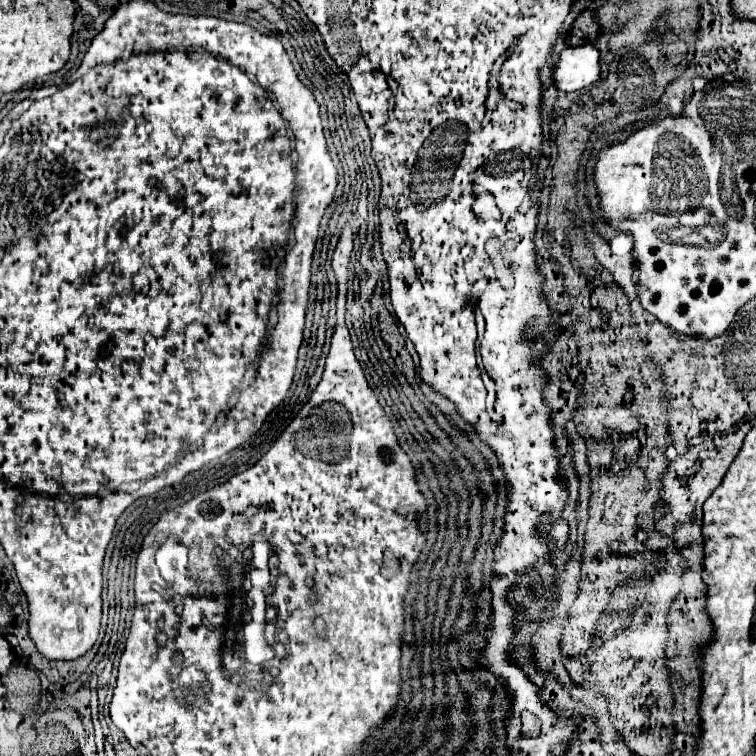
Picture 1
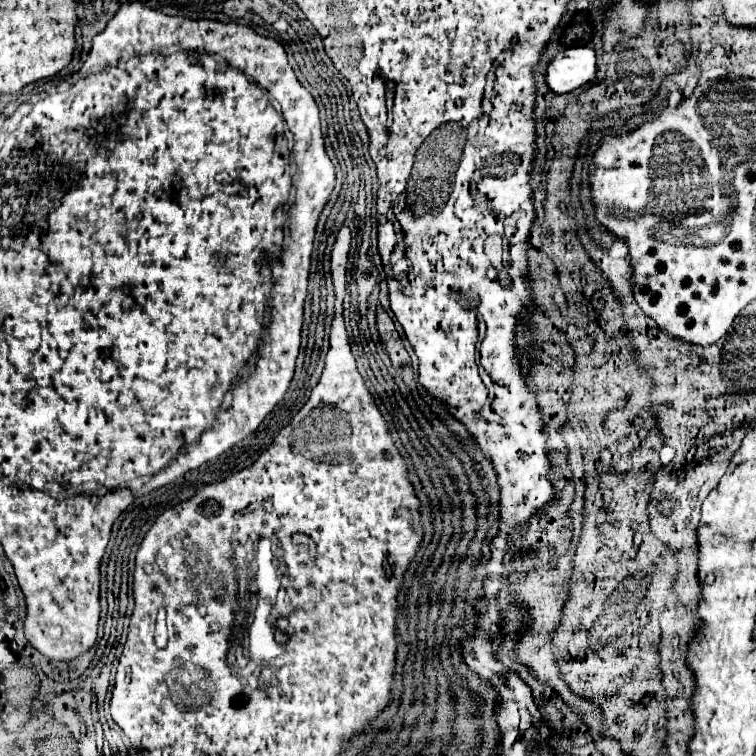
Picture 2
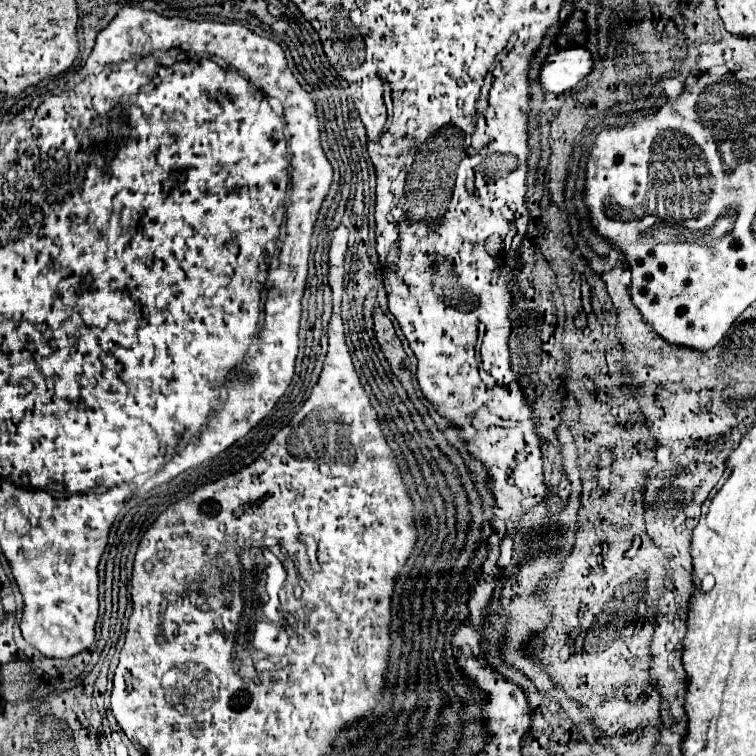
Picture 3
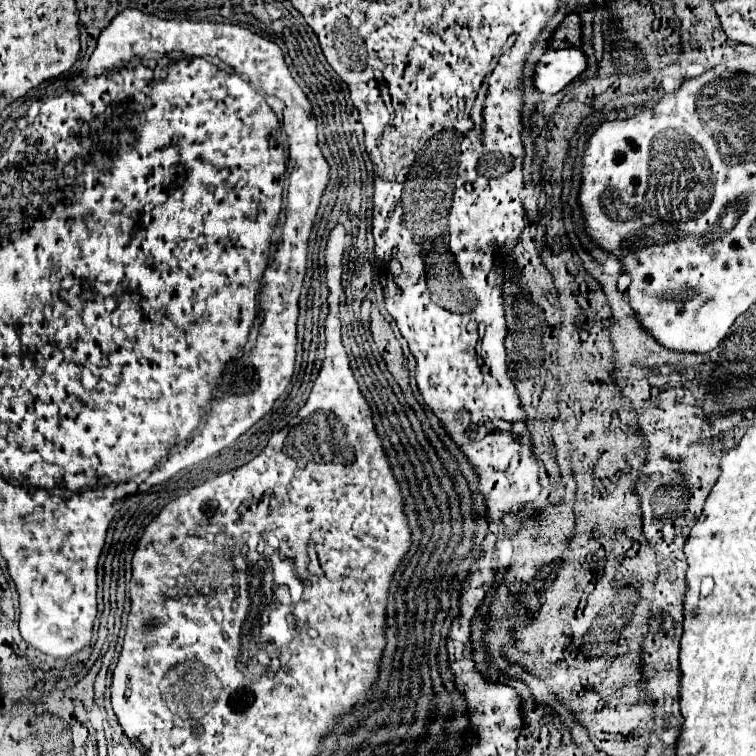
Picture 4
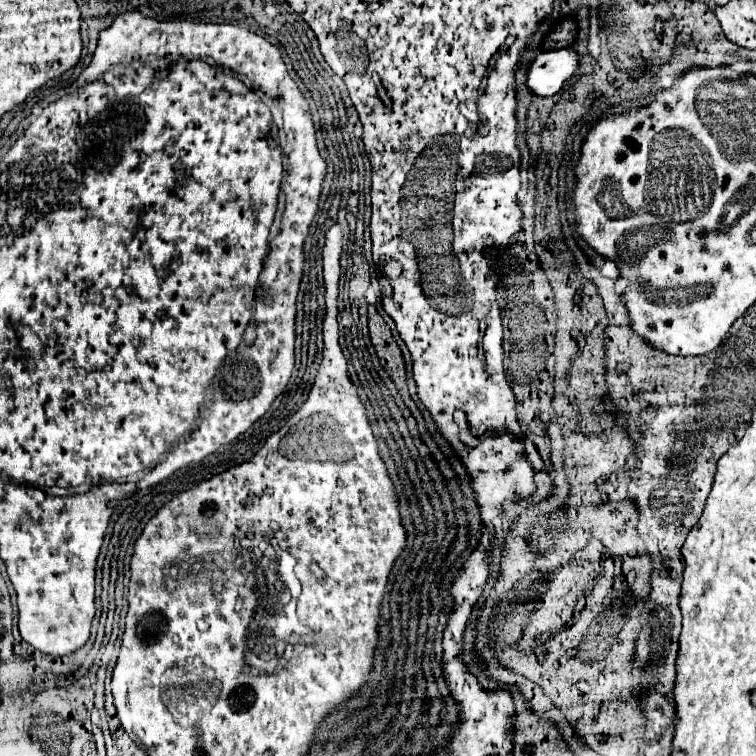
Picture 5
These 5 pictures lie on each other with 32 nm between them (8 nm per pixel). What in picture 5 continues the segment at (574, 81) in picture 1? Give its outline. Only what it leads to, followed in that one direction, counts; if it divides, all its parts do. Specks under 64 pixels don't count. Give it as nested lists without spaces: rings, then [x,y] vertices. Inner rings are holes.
[[[572,48],[542,52],[530,68],[528,88],[538,96],[554,96],[580,68],[580,54]]]

